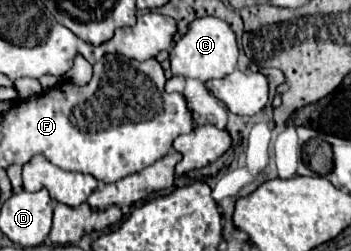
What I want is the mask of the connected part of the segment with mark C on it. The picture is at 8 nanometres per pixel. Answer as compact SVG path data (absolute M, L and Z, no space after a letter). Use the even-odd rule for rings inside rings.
M207 16L191 22L189 32L177 40L177 44L169 50L171 70L175 76L199 78L203 82L213 78L223 78L237 68L237 40L227 22Z

